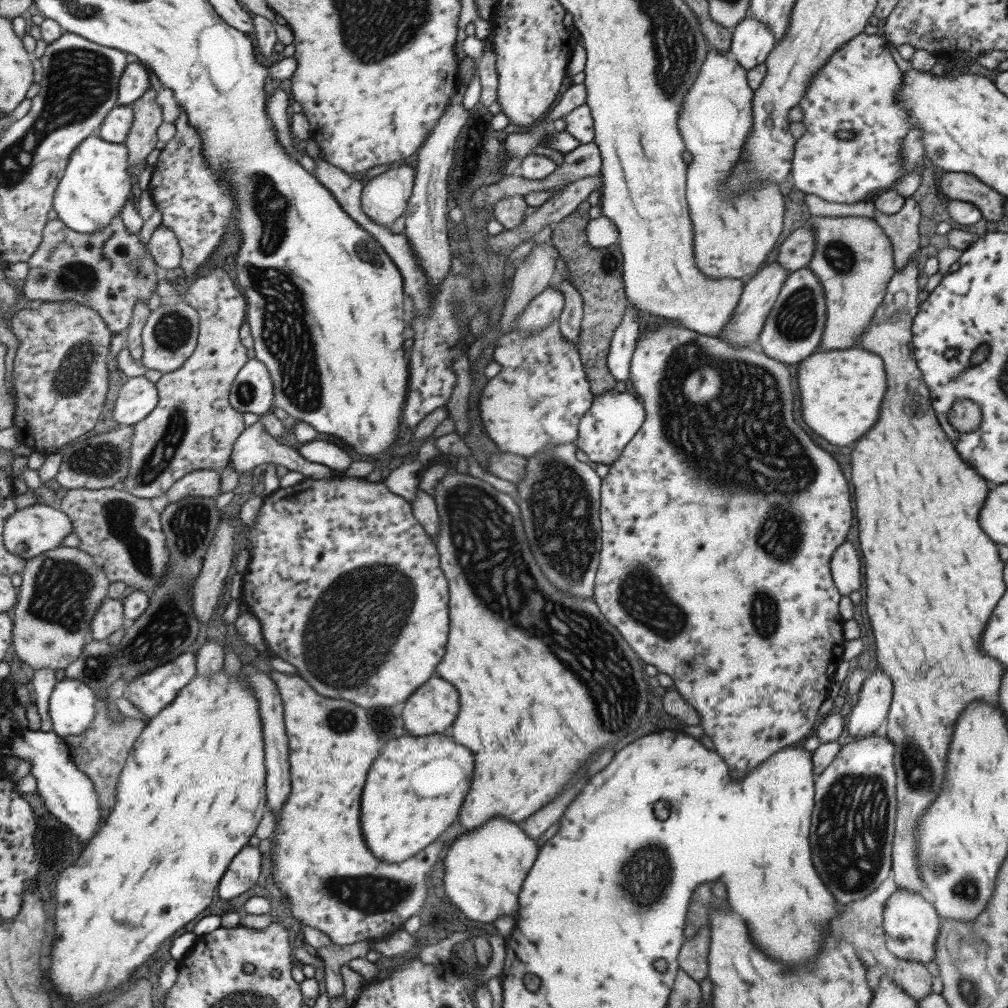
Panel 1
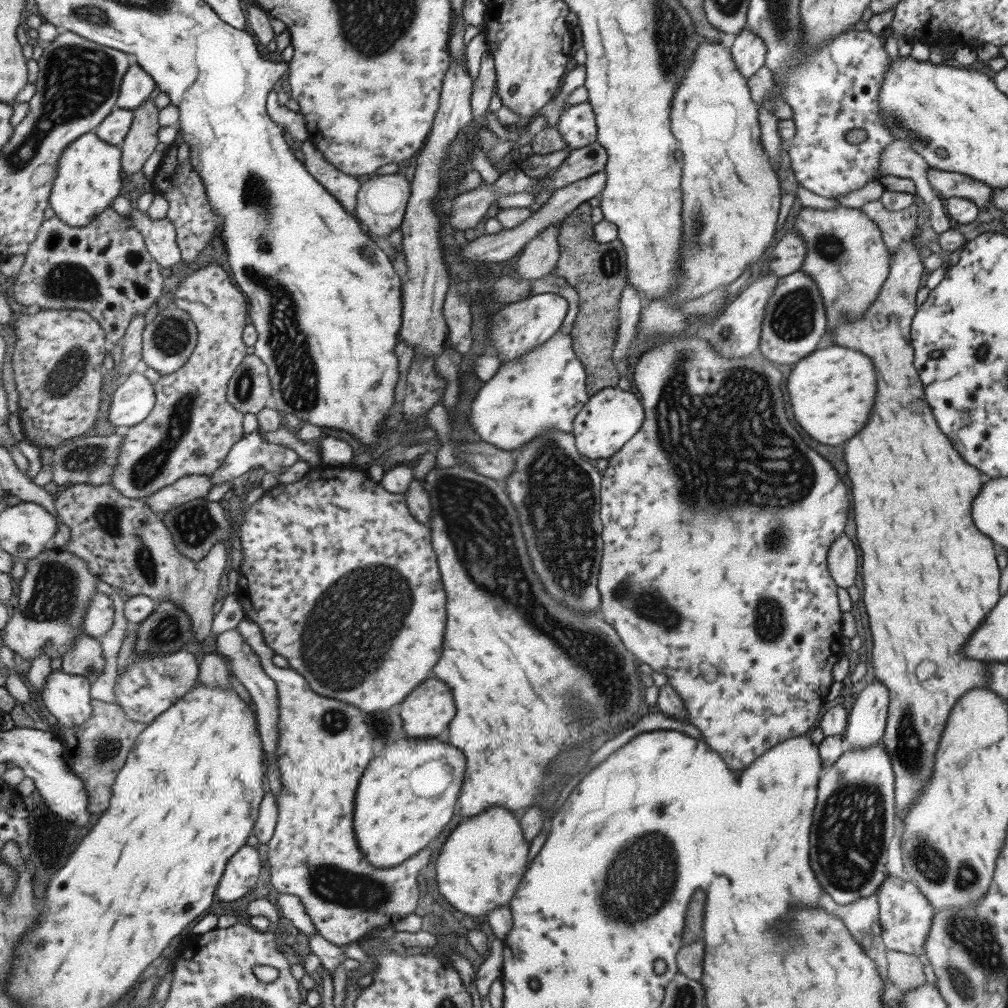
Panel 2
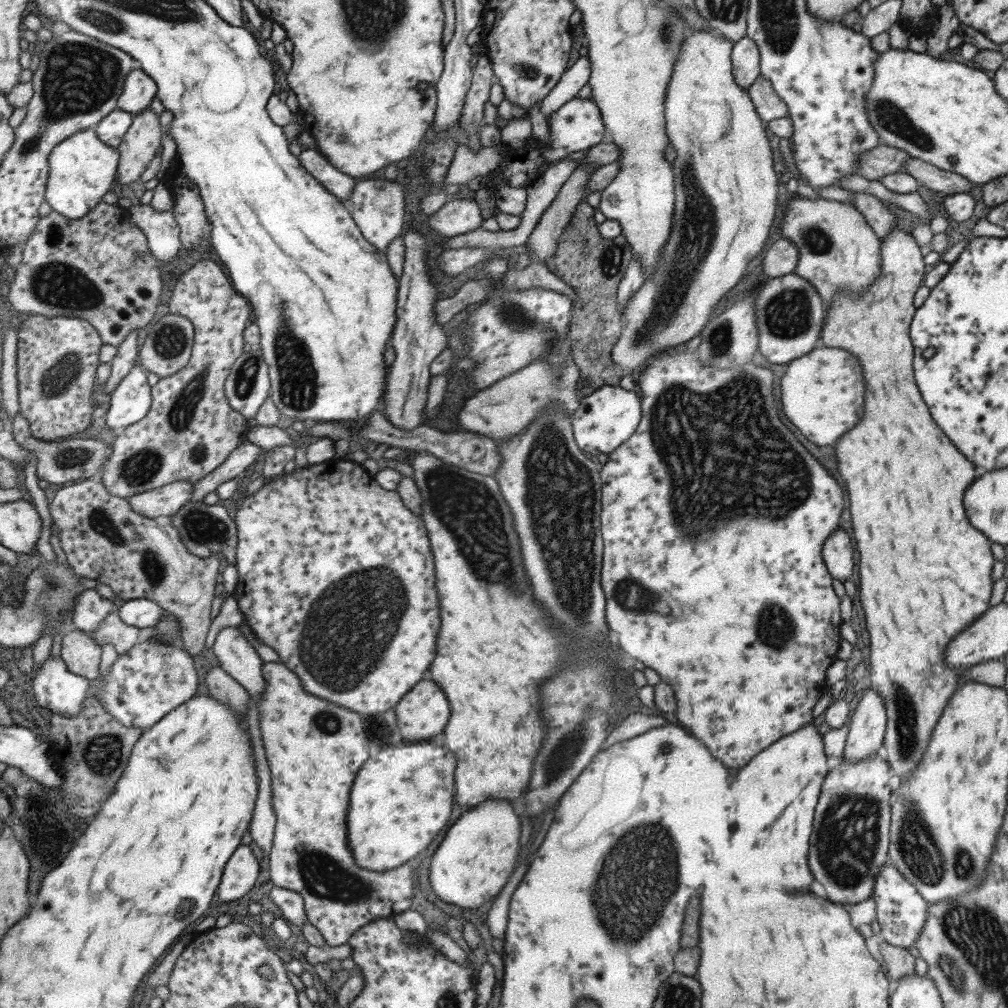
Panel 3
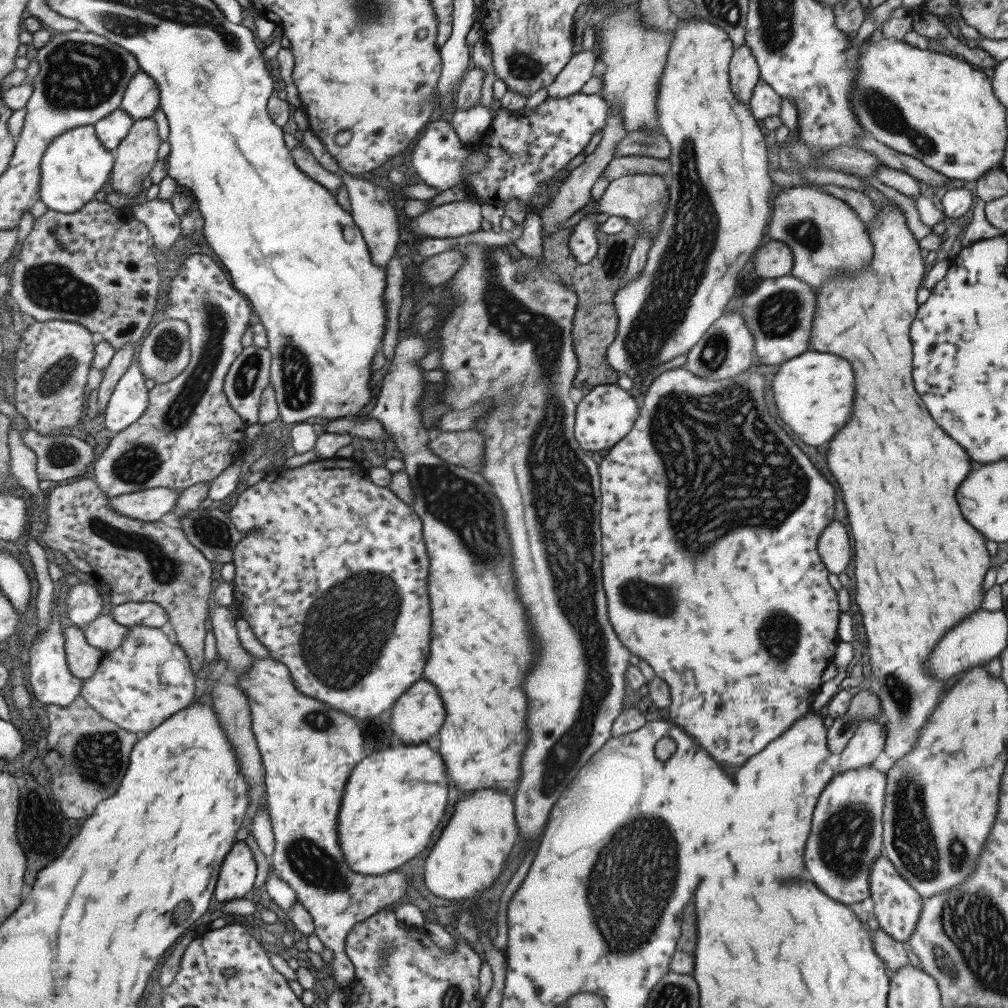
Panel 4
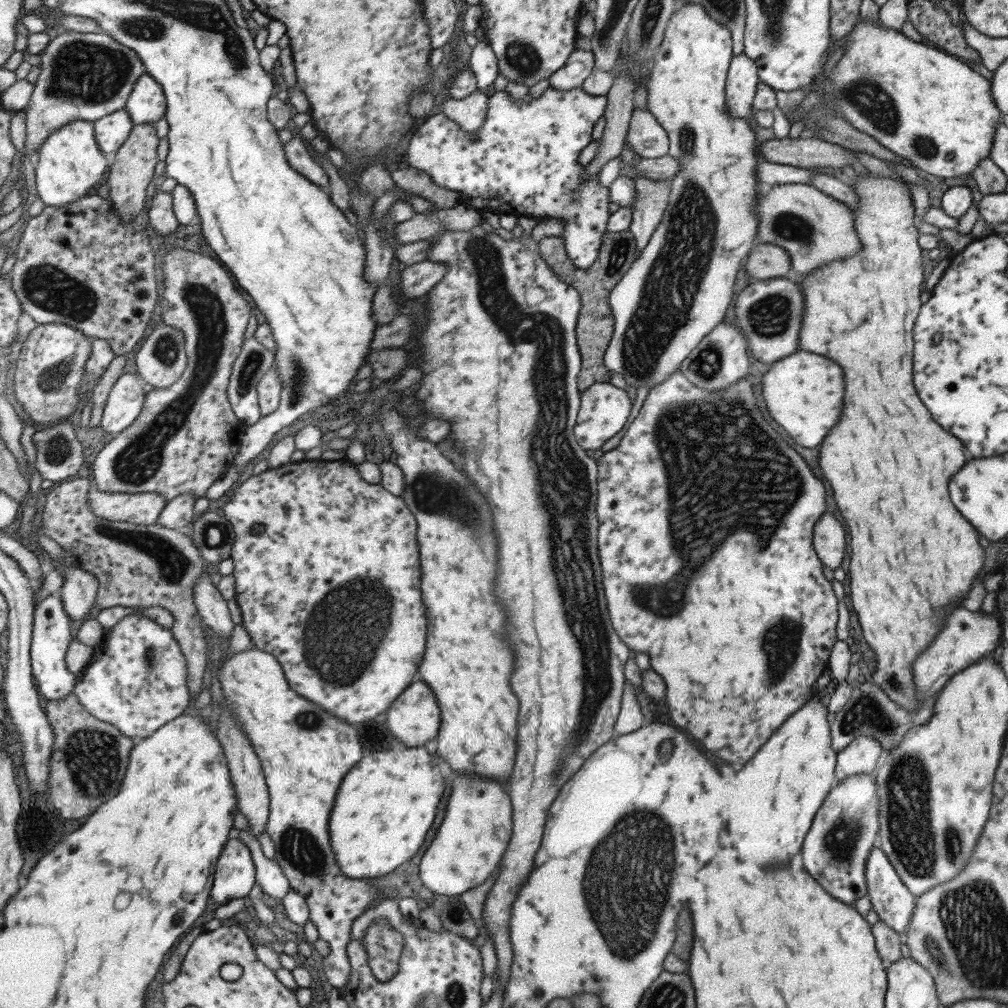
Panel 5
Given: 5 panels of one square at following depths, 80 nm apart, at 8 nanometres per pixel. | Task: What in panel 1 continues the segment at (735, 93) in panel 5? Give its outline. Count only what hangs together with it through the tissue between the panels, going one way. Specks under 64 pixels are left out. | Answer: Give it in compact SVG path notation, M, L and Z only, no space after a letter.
M748 12L732 29L728 53L743 70L761 64L774 47L773 33Z

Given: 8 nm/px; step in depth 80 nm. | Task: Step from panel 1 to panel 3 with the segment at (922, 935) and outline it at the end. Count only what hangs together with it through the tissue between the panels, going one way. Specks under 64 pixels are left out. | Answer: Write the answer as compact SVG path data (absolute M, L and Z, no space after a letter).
M885 864L879 869L874 878L870 898L875 903L876 920L880 934L890 945L901 948L911 948L927 916L928 902L917 892L917 889L899 874L899 871Z

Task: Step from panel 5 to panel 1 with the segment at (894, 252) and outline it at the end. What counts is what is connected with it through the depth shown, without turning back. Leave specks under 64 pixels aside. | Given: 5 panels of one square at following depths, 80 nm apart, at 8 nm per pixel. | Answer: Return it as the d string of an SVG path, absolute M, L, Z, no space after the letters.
M913 259L906 262L906 265L900 269L894 269L894 273L885 293L883 295L880 305L877 306L873 319L864 328L864 333L860 334L856 342L859 349L869 351L879 358L883 359L883 370L885 371L885 378L887 380L887 390L885 390L885 398L881 402L881 414L873 426L873 430L869 430L869 434L861 436L853 448L851 448L851 484L853 486L853 500L855 500L855 516L857 516L857 534L859 534L859 548L861 548L861 556L863 556L863 578L865 578L865 604L867 618L869 618L869 626L871 626L871 634L875 640L875 660L876 666L891 679L892 684L892 698L888 707L887 714L887 734L885 736L892 742L893 745L893 767L895 770L895 794L897 796L897 814L895 814L895 836L893 837L892 848L892 866L891 870L894 872L894 883L897 889L907 889L914 893L919 893L924 897L925 888L922 885L921 879L918 877L918 860L916 860L916 835L918 818L924 813L924 810L932 804L933 799L941 792L940 784L944 775L945 766L947 766L947 749L953 734L953 728L957 724L957 718L961 716L963 708L969 706L971 702L985 702L989 706L1001 709L999 703L998 688L1002 674L1004 673L1004 666L989 655L984 654L980 650L980 636L983 633L989 615L992 613L993 607L996 602L1002 597L1005 592L1005 584L1002 579L1002 568L1004 563L997 555L997 548L995 543L979 528L978 514L980 513L981 505L989 494L989 483L980 475L977 474L954 449L952 442L947 438L947 435L942 431L930 405L930 396L928 395L928 388L922 379L922 374L917 368L915 359L913 359L913 352L911 347L911 331L910 326L912 318L917 312L920 303L917 299L917 266Z

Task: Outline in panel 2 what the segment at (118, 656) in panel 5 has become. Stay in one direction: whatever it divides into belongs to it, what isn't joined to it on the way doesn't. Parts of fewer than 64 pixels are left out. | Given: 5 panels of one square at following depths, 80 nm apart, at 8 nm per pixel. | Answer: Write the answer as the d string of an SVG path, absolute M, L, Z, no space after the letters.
M181 650L167 656L141 657L126 666L115 681L114 694L129 721L151 725L167 710L187 697L200 680L200 665L193 654Z

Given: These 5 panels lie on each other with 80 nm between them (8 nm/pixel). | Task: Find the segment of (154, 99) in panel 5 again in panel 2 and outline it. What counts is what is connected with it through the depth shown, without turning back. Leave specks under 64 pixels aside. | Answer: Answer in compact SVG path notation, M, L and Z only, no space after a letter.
M134 62L124 76L118 107L127 110L140 108L157 87L156 79L141 65Z

